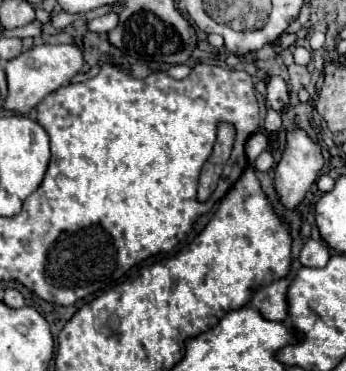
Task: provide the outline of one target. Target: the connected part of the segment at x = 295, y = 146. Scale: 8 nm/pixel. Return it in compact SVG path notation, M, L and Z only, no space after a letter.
M295 129L287 135L283 157L275 169L275 191L287 209L297 207L323 167L321 147L305 131Z

